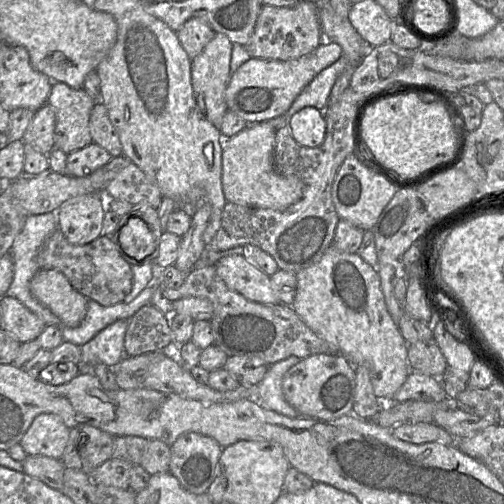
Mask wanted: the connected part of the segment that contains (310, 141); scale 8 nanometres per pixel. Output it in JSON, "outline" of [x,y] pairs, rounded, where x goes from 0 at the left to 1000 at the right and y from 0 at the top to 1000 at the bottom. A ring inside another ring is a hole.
{"outline":[[[605,212],[587,222],[573,240],[579,268],[597,290],[625,294],[647,272],[643,222],[625,212]]]}

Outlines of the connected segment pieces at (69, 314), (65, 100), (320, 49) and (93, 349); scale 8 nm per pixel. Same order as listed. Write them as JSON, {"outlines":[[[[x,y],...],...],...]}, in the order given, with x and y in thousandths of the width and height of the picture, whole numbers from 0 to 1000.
{"outlines":[[[[79,534],[60,560],[63,585],[121,639],[135,649],[153,649],[167,635],[173,621],[175,593],[151,577],[139,563],[133,550],[117,536]]],[[[129,165],[103,171],[97,206],[111,228],[109,292],[133,308],[185,282],[179,226],[190,204],[165,175],[149,177]]],[[[641,81],[623,101],[595,115],[556,121],[498,113],[460,149],[448,175],[452,220],[462,220],[494,244],[514,244],[563,228],[587,192],[641,137],[665,125],[679,95],[661,81]]],[[[232,635],[214,645],[179,677],[161,688],[161,718],[167,726],[187,726],[200,720],[218,730],[250,708],[246,669],[254,635]]]]}

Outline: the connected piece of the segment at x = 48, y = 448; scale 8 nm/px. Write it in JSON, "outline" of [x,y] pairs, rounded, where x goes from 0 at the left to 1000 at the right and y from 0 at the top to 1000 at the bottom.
{"outline":[[[83,819],[69,827],[38,883],[54,903],[83,903],[123,913],[139,849],[111,823]]]}

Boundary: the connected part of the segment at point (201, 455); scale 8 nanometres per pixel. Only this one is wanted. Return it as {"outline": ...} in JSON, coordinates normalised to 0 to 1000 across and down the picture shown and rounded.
{"outline":[[[365,859],[337,885],[335,937],[367,972],[383,980],[409,978],[431,942],[440,891],[415,865]]]}

